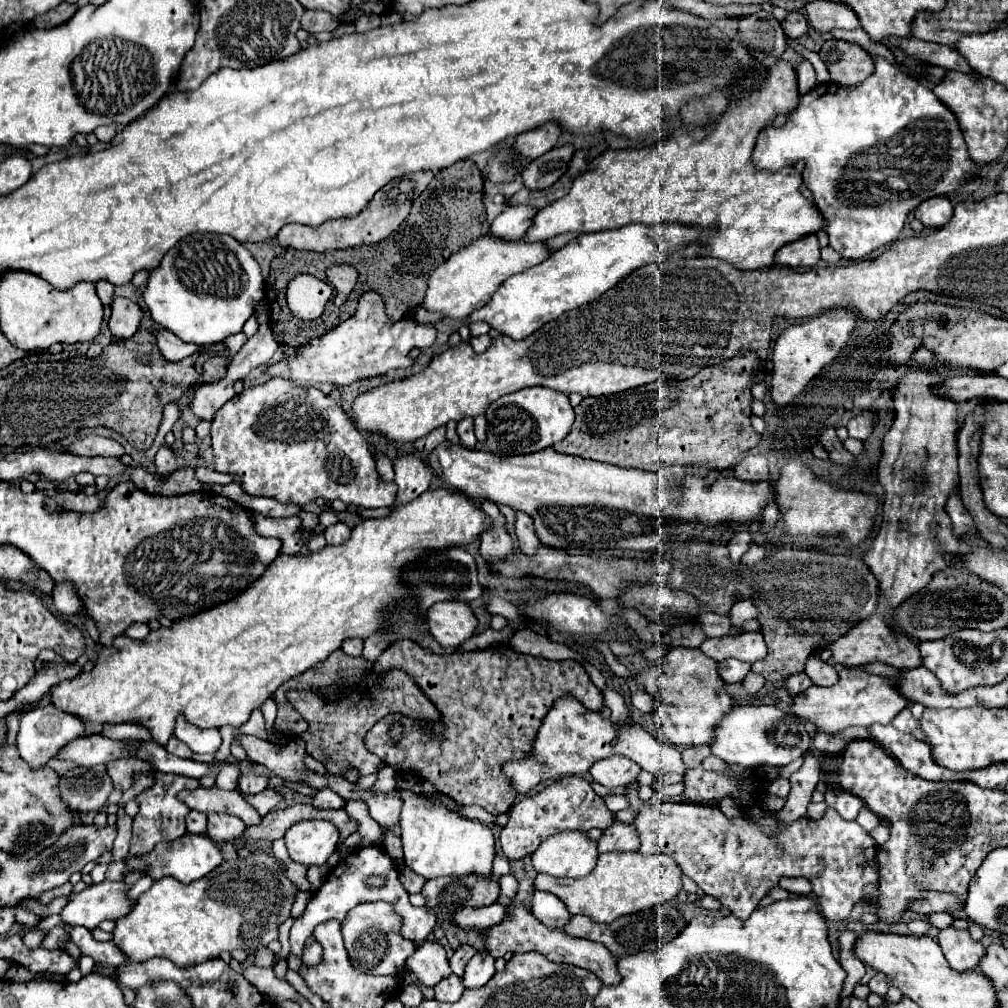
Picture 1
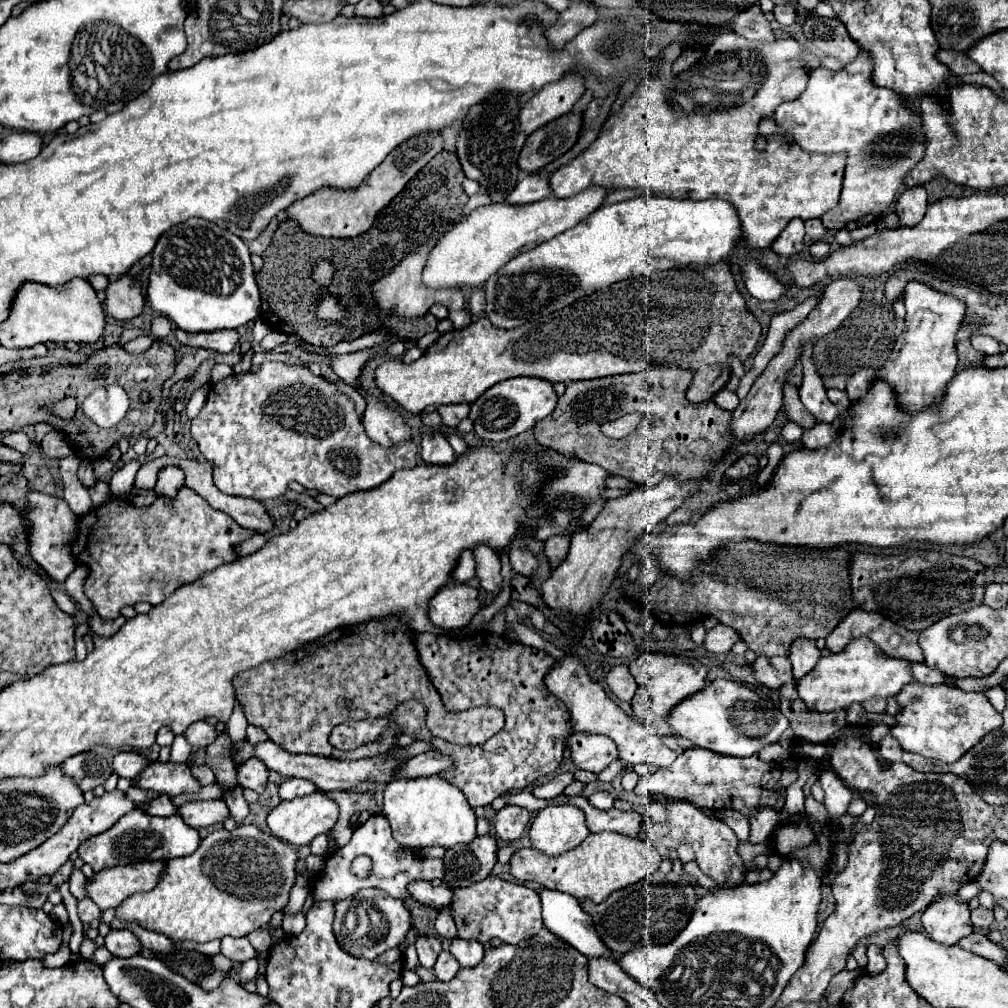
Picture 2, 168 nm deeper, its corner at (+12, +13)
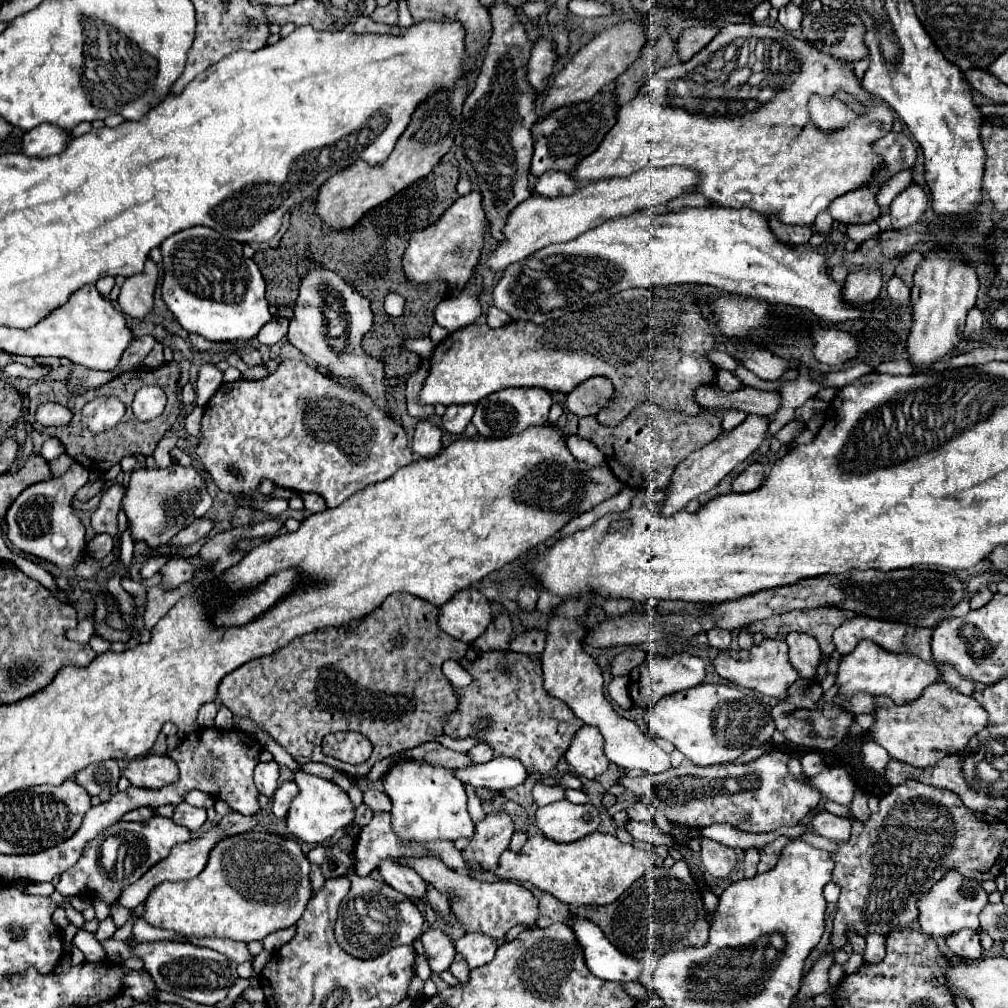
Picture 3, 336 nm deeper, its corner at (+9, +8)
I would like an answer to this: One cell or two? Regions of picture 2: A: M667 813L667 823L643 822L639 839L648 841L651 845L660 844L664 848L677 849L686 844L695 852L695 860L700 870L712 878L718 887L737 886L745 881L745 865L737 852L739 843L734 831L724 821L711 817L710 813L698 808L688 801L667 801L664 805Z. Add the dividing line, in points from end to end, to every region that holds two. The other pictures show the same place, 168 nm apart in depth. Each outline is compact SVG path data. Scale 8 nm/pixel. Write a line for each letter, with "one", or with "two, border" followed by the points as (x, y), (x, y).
A: one

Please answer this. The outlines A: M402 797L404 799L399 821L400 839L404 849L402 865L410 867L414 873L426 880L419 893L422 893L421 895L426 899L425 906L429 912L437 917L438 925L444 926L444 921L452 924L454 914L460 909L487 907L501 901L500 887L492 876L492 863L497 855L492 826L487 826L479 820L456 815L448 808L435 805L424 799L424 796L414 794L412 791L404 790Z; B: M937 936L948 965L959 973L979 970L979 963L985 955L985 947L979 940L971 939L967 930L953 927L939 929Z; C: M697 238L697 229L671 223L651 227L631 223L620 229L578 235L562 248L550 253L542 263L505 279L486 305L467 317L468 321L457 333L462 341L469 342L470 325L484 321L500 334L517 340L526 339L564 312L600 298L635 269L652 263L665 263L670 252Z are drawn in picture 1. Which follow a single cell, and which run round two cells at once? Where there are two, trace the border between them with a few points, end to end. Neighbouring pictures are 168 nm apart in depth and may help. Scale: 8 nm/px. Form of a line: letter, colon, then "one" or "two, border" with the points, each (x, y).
A: two, border (491, 876), (483, 877), (476, 874), (447, 875), (437, 876), (426, 881)
B: one
C: one

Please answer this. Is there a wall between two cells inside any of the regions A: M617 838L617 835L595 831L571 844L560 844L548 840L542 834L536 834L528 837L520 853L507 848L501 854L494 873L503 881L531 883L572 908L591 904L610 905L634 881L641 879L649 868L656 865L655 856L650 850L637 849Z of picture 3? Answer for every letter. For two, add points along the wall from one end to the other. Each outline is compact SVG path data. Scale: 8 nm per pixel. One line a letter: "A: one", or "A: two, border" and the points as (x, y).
A: one

